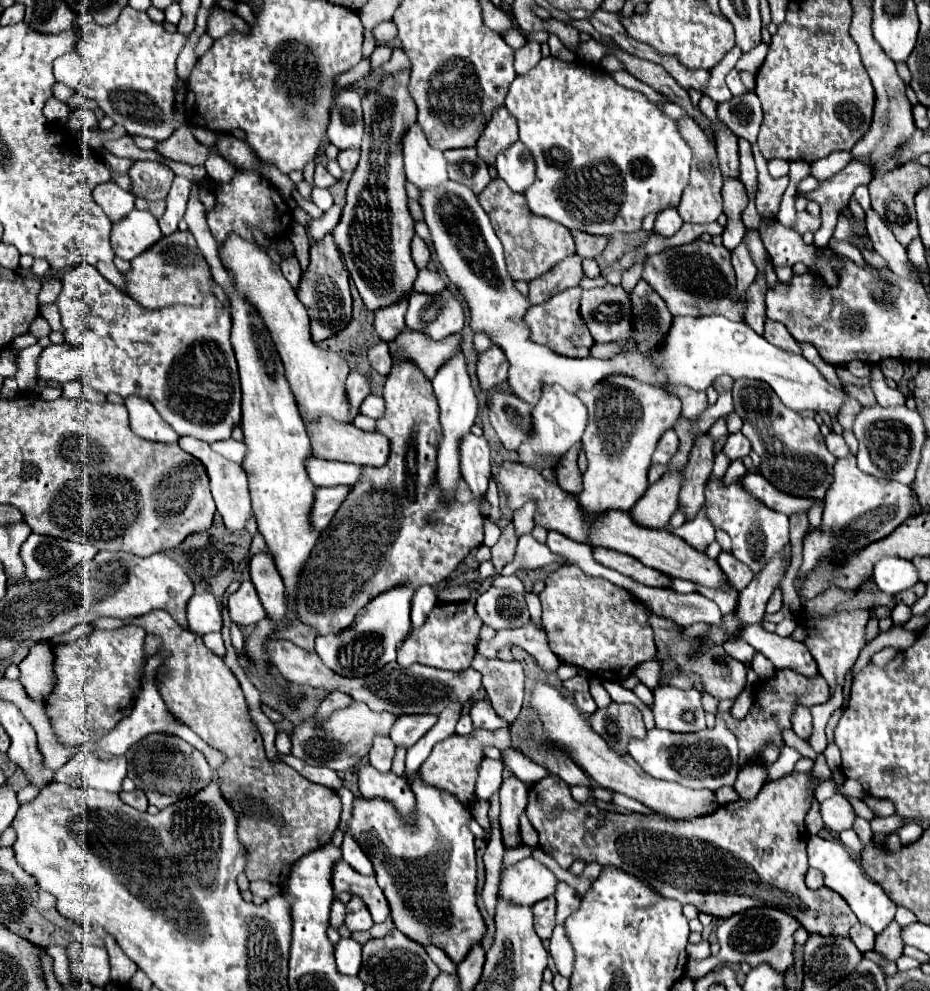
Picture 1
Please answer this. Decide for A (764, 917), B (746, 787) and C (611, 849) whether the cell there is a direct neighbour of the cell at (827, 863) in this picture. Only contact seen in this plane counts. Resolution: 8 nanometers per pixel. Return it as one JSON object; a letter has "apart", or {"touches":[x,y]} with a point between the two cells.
{"A":"apart","B":"apart","C":{"touches":[843,899]}}

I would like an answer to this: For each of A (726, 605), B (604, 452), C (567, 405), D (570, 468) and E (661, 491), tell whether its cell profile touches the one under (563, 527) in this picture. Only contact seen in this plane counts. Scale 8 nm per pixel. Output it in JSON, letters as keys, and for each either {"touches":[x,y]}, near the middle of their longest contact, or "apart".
{"A":{"touches":[714,589]},"B":{"touches":[598,515]},"C":{"touches":[525,464]},"D":{"touches":[561,488]},"E":{"touches":[642,525]}}

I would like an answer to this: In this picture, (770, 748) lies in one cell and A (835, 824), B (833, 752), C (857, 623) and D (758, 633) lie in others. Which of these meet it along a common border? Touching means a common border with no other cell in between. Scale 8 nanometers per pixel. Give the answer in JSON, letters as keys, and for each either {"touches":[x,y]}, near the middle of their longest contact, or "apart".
{"A":"apart","B":"apart","C":{"touches":[829,691]},"D":{"touches":[797,672]}}

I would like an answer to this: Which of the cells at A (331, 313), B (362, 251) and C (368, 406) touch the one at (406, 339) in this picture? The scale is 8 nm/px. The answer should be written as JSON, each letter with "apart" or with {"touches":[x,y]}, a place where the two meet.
{"A":"apart","B":"apart","C":"apart"}

